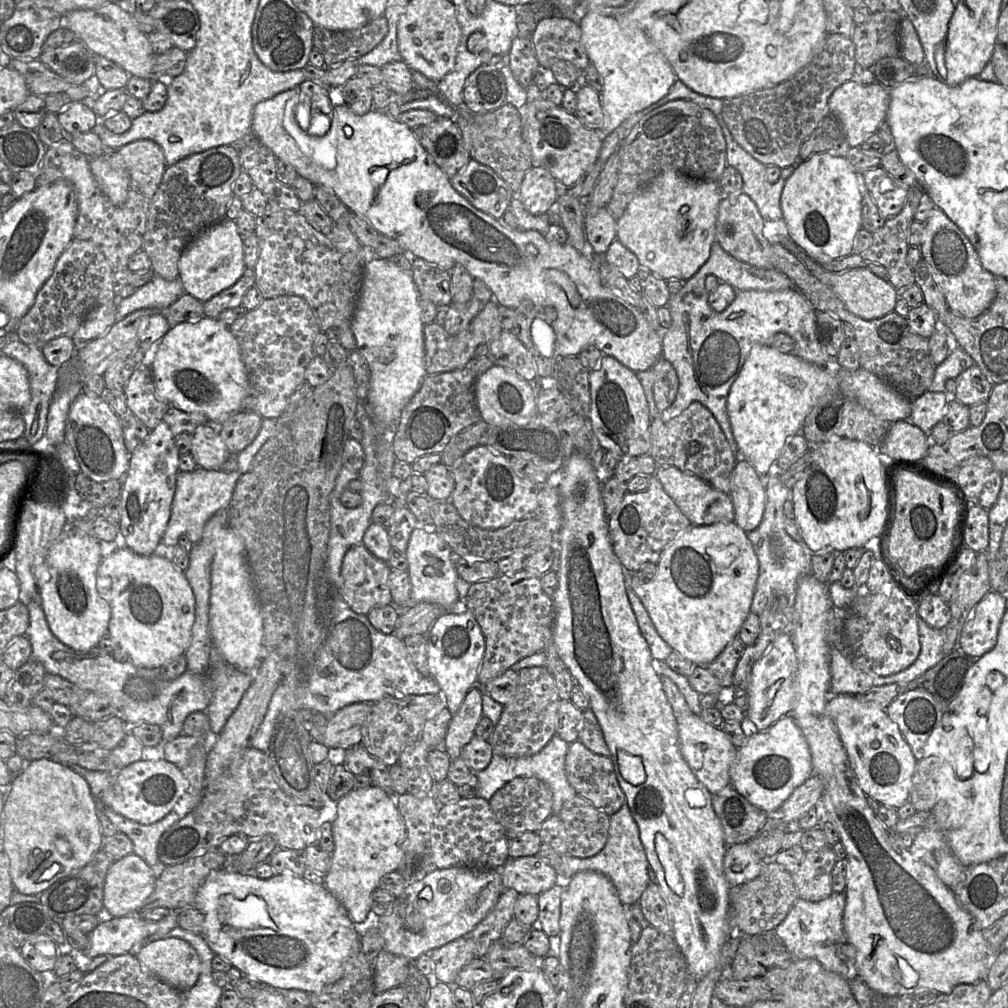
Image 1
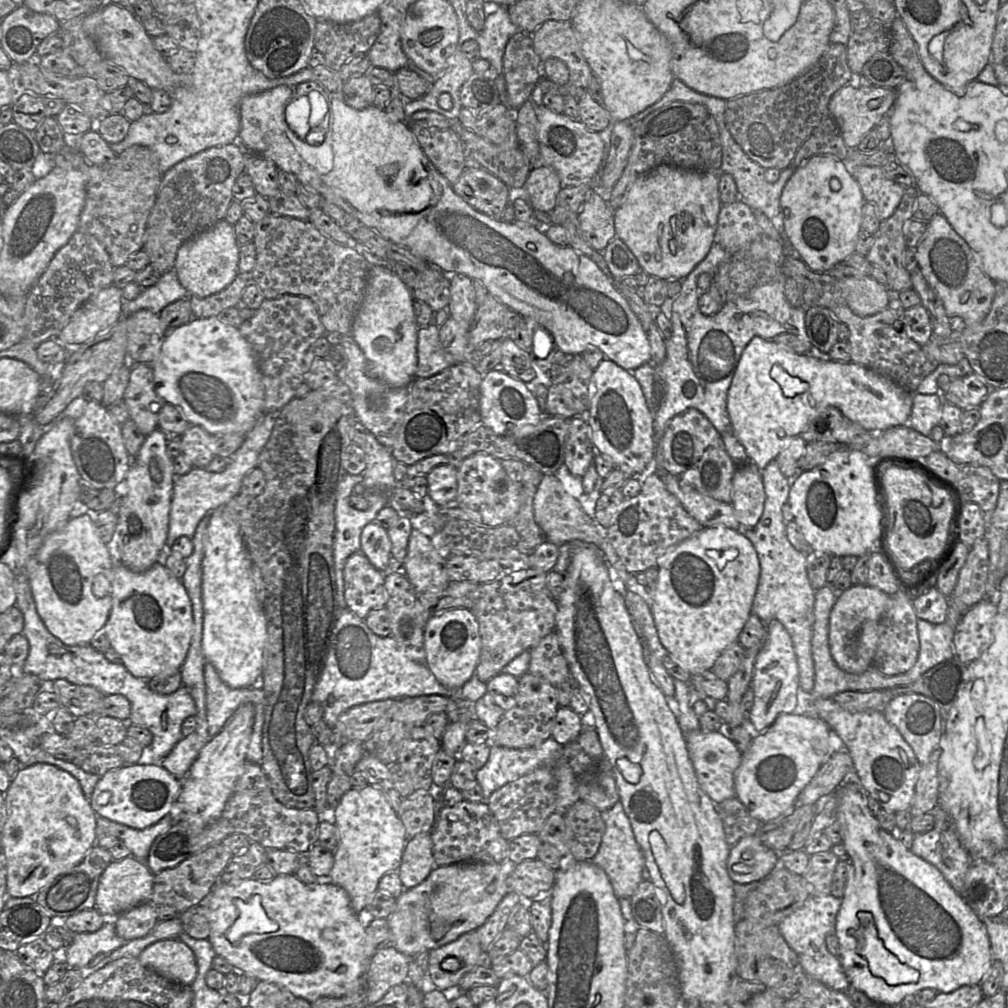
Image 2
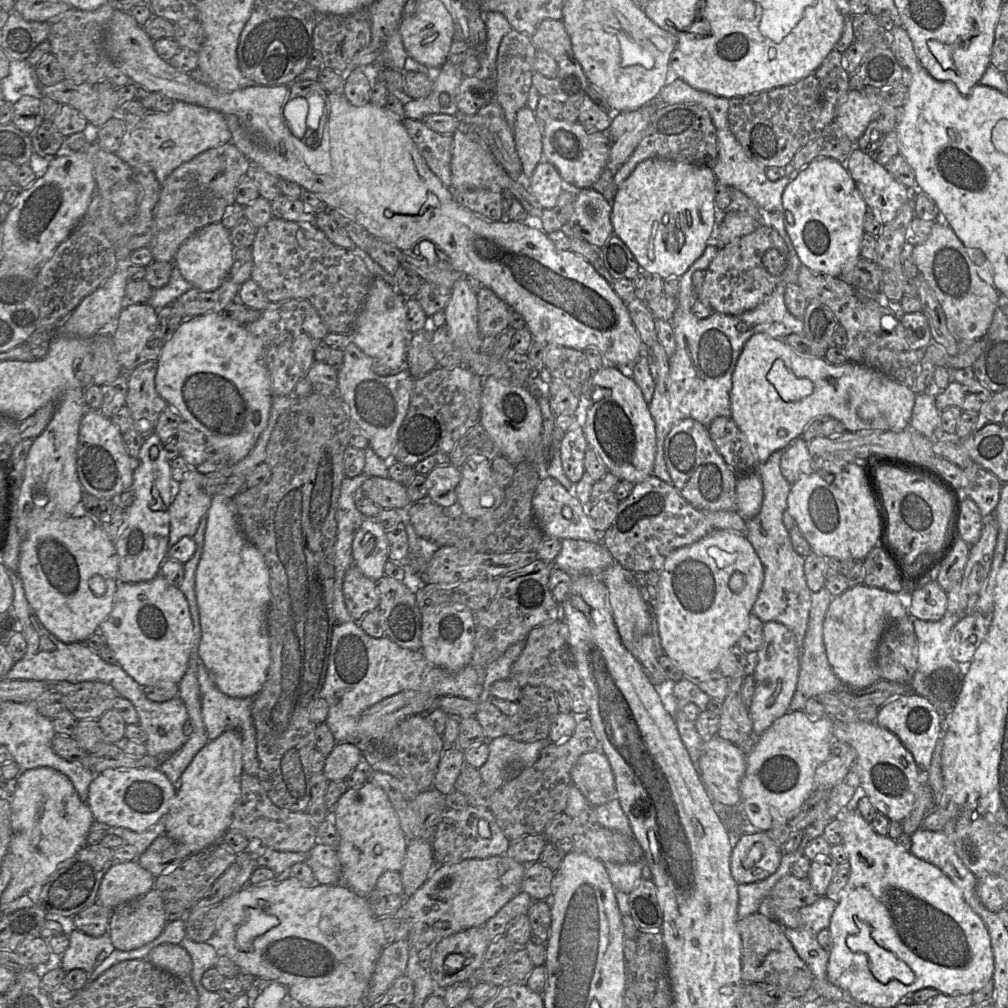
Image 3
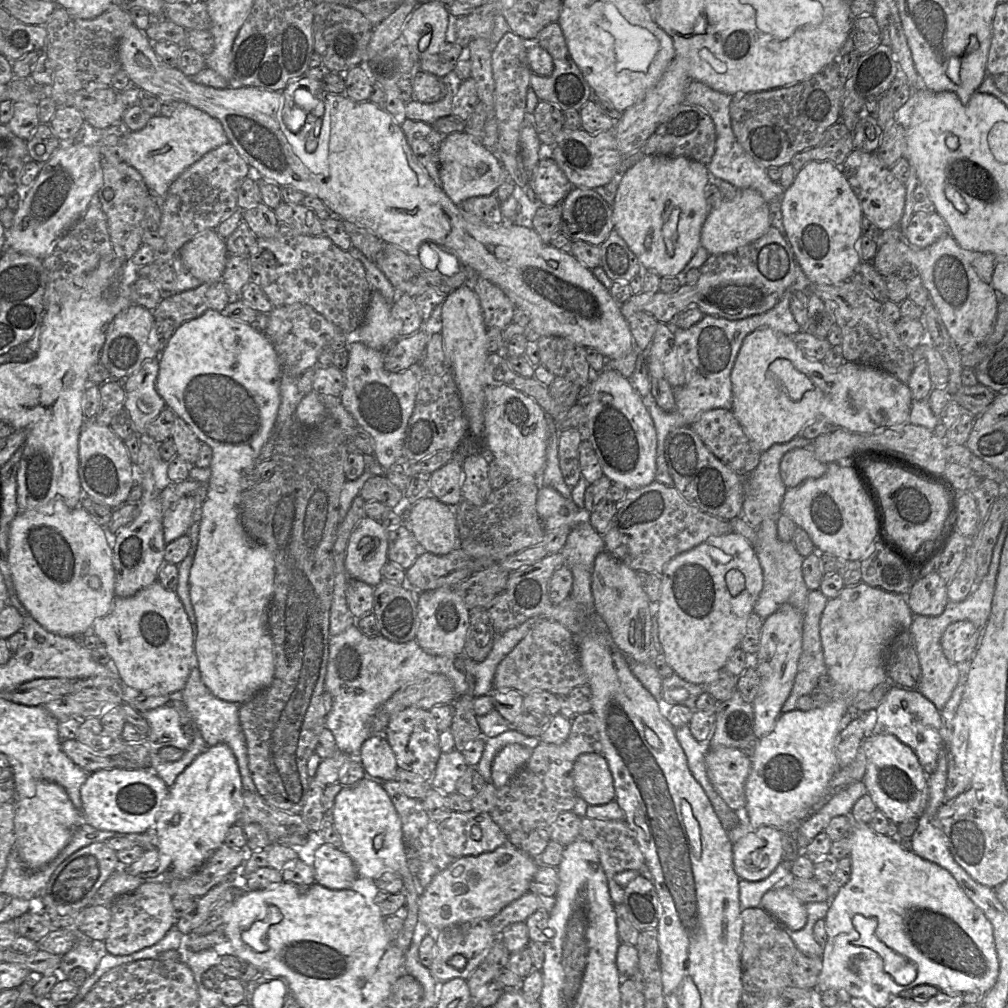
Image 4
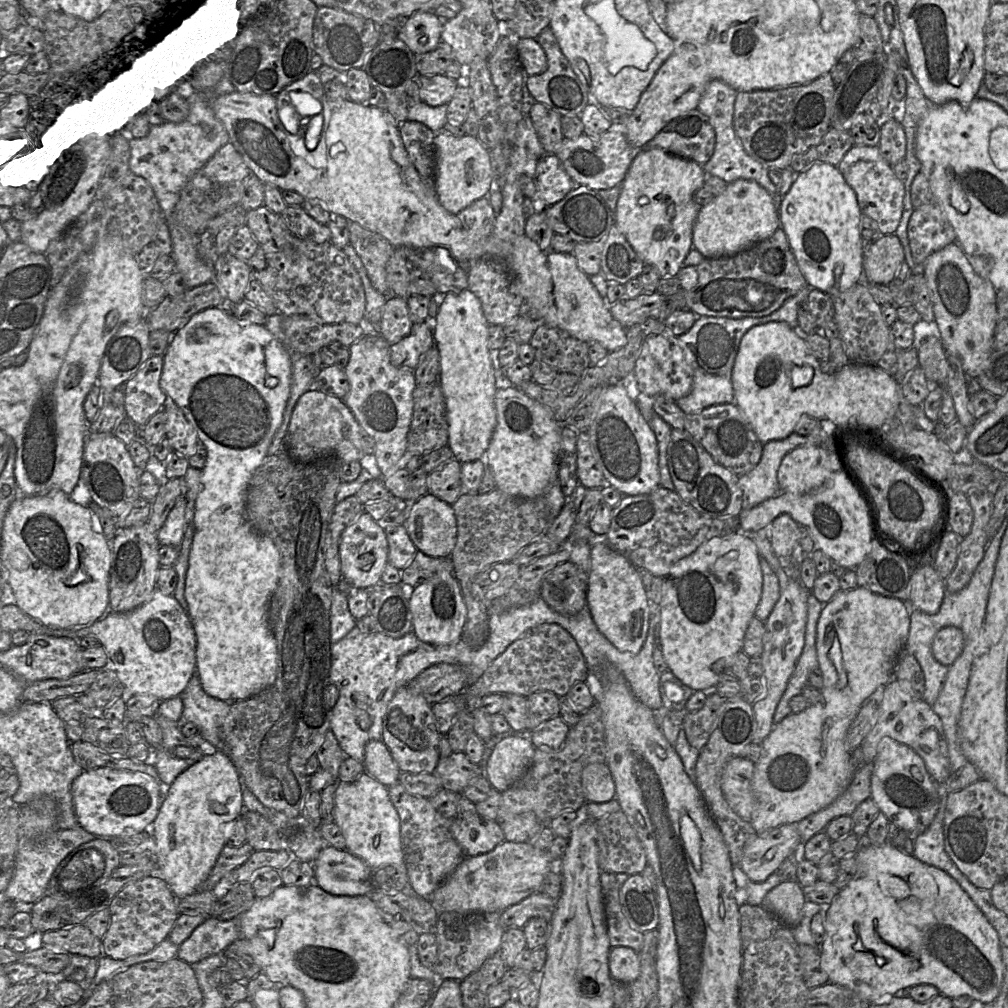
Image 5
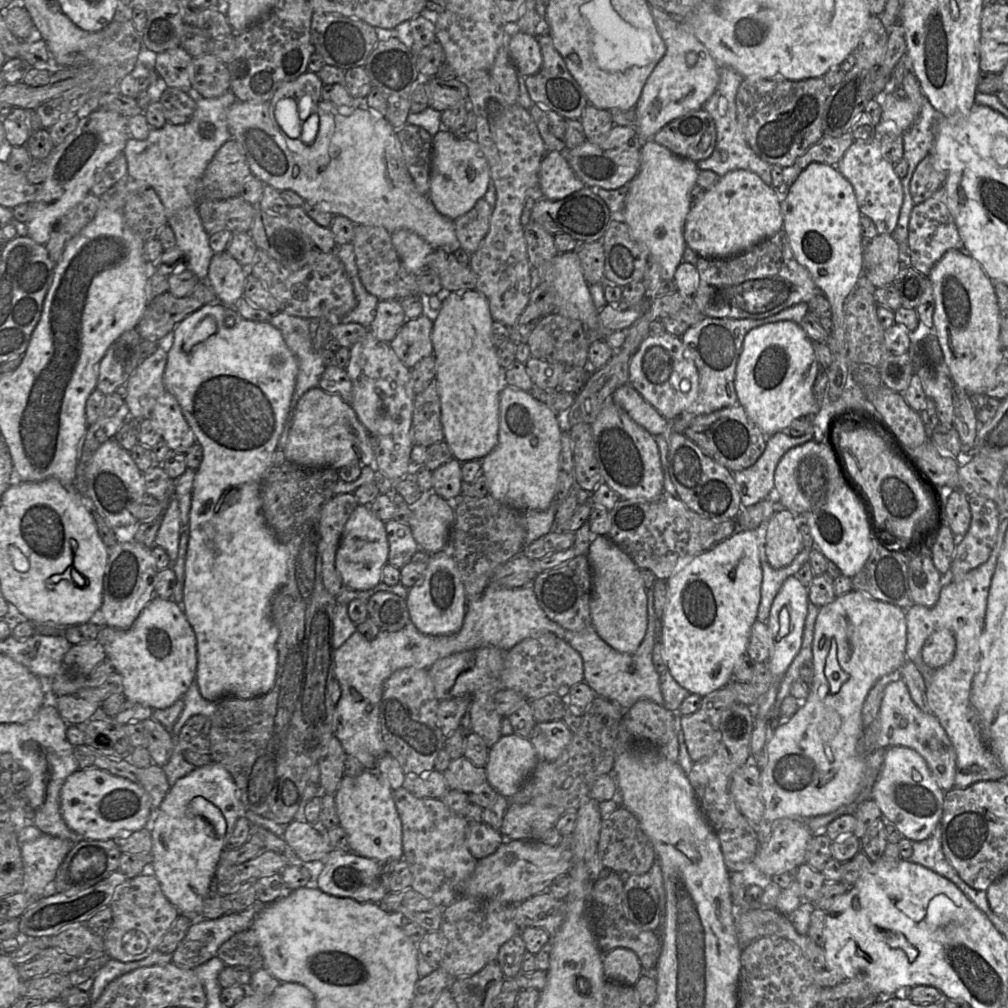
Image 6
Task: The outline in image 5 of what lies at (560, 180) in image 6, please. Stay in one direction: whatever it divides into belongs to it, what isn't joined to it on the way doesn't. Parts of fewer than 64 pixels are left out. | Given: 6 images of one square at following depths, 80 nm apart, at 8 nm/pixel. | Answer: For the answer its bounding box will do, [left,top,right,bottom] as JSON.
[535,153,576,206]

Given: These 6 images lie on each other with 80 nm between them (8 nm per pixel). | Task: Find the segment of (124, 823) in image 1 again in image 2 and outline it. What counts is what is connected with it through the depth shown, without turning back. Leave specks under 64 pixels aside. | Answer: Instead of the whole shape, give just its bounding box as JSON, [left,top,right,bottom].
[97,814,174,862]

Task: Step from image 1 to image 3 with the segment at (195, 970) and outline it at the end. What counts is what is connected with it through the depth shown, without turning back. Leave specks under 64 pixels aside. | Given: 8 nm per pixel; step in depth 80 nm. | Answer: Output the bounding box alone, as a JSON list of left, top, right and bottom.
[146,943,192,975]

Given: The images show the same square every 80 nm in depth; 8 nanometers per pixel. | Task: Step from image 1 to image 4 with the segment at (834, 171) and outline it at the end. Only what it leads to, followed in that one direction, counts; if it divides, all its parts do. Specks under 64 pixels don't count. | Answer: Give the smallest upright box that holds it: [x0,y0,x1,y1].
[781,160,862,285]

